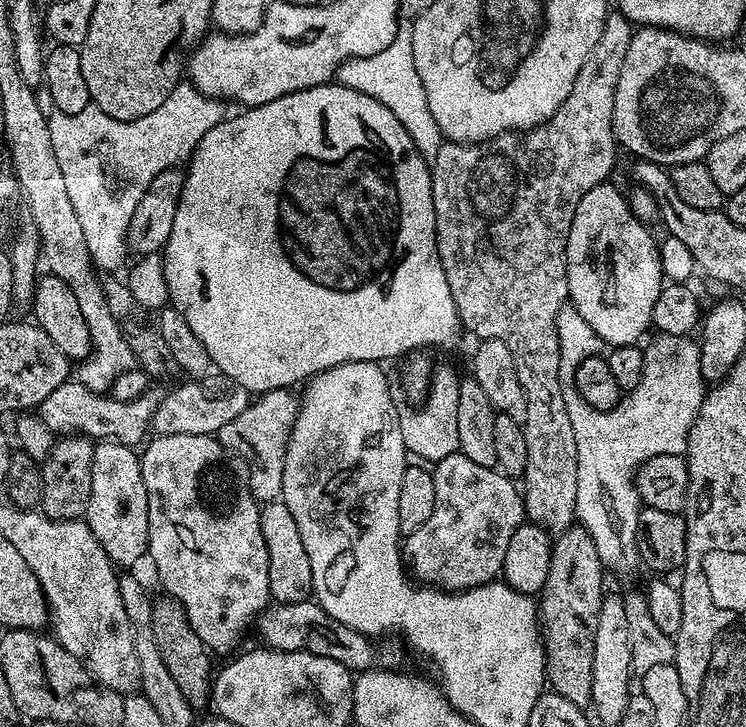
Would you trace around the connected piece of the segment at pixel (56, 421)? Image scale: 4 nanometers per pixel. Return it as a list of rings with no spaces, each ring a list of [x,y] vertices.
[[[69,382],[58,386],[50,398],[41,402],[38,414],[42,422],[46,422],[46,426],[50,426],[50,430],[57,434],[75,434],[93,442],[113,440],[119,444],[136,446],[140,439],[143,441],[149,435],[161,399],[161,393],[149,390],[134,402],[118,402],[111,394],[86,390],[86,386]]]

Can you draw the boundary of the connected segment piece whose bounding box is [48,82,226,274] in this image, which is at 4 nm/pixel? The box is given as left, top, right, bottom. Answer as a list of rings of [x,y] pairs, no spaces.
[[[181,82],[154,114],[137,120],[110,118],[110,114],[95,106],[78,110],[78,114],[53,111],[48,116],[50,146],[54,146],[54,158],[58,158],[62,169],[70,206],[78,214],[82,235],[97,269],[105,268],[105,273],[112,274],[115,268],[125,267],[124,259],[130,256],[130,220],[150,182],[162,170],[187,161],[198,142],[226,119],[224,108],[221,101],[202,94],[191,82]]]

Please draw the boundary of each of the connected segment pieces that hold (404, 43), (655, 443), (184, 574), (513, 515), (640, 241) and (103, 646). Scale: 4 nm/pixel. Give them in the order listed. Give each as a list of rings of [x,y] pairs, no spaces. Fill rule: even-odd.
[[[400,23],[394,42],[390,42],[386,50],[346,61],[337,70],[335,79],[350,90],[358,90],[382,102],[382,106],[386,106],[386,110],[390,110],[394,118],[398,118],[398,122],[406,126],[406,134],[410,134],[414,146],[425,158],[438,154],[442,143],[440,127],[438,122],[434,122],[434,114],[430,114],[430,102],[426,102],[426,90],[422,86],[422,78],[418,78],[418,66],[414,66],[411,23]]]
[[[692,358],[692,360],[668,360],[664,364],[664,377],[660,380],[660,392],[652,392],[648,396],[648,420],[644,420],[640,424],[640,428],[628,428],[628,424],[624,420],[619,420],[619,415],[609,414],[606,412],[599,412],[594,410],[591,406],[584,408],[586,398],[582,398],[578,394],[578,390],[575,388],[576,379],[568,380],[568,376],[560,381],[560,385],[563,386],[562,398],[566,402],[566,414],[570,414],[570,426],[574,429],[574,446],[576,447],[576,453],[578,454],[578,494],[576,495],[576,520],[578,521],[579,527],[585,529],[588,532],[590,538],[594,542],[594,546],[597,547],[598,558],[605,569],[609,573],[612,572],[616,576],[632,576],[636,571],[641,571],[642,565],[640,563],[640,555],[638,554],[638,546],[636,545],[636,535],[638,534],[638,514],[641,510],[640,496],[636,493],[635,479],[636,470],[643,466],[646,461],[655,456],[684,456],[688,450],[688,435],[692,429],[692,423],[698,413],[700,413],[700,407],[704,401],[706,395],[706,381],[702,374],[702,366],[700,365],[699,359]]]
[[[170,434],[169,436],[156,436],[147,441],[148,449],[139,453],[142,466],[142,482],[146,482],[148,495],[148,556],[156,567],[156,576],[165,593],[175,598],[186,610],[186,618],[190,626],[194,626],[194,634],[202,638],[202,642],[213,653],[228,652],[244,636],[244,631],[253,627],[254,621],[270,603],[270,562],[266,554],[266,538],[262,538],[262,522],[260,521],[261,501],[254,498],[248,485],[248,466],[228,449],[220,445],[215,435],[199,436],[198,434]]]
[[[459,451],[436,462],[431,469],[431,474],[434,478],[434,510],[430,510],[430,518],[426,518],[426,522],[422,526],[418,526],[418,530],[410,533],[410,540],[413,540],[416,544],[405,543],[402,548],[402,555],[410,565],[411,575],[425,585],[453,592],[463,592],[466,588],[480,588],[483,584],[493,583],[503,573],[504,563],[506,562],[506,549],[510,546],[510,538],[514,538],[514,530],[518,530],[518,526],[525,523],[526,520],[524,497],[517,481],[511,476],[505,476],[503,472],[495,467],[487,468],[486,466],[478,466],[478,462],[470,462],[470,458],[466,458]]]
[[[612,182],[594,186],[594,190],[590,190],[586,198],[578,202],[566,246],[568,300],[605,345],[621,348],[636,344],[643,338],[644,331],[653,327],[654,306],[665,288],[666,279],[660,260],[661,249],[656,248],[648,230],[649,225],[640,221],[629,208],[629,197],[620,193]]]
[[[40,510],[15,514],[14,546],[34,570],[48,599],[55,640],[83,662],[97,684],[121,694],[135,693],[140,686],[138,654],[134,654],[134,630],[122,604],[118,572],[88,523],[51,520]]]

